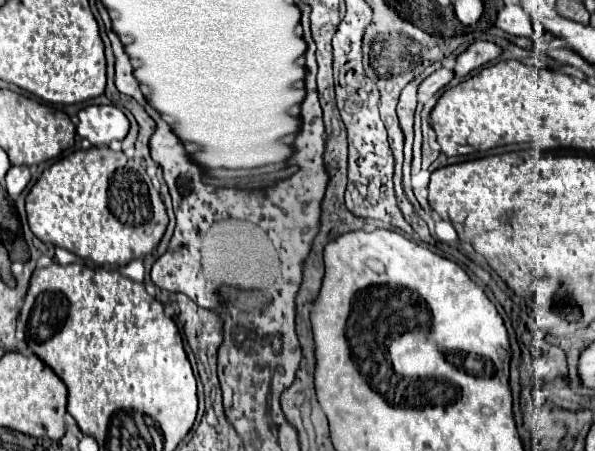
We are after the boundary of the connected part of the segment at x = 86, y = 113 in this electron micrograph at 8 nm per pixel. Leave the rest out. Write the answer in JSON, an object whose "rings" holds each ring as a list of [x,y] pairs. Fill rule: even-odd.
{"rings":[[[89,105],[79,111],[79,125],[77,125],[77,135],[83,139],[89,139],[91,145],[109,145],[113,139],[125,139],[129,131],[129,119],[121,109],[115,105]]]}

